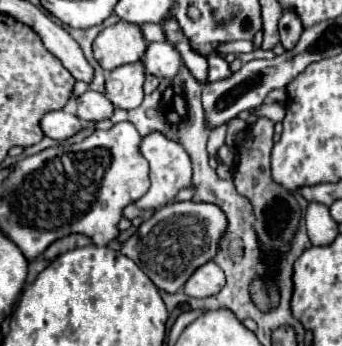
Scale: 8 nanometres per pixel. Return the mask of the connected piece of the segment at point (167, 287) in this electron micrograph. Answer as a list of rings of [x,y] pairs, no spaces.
[[[172,202],[158,208],[150,218],[146,218],[138,232],[134,232],[124,244],[122,254],[132,258],[152,282],[164,292],[178,292],[188,278],[202,264],[210,262],[220,248],[220,238],[228,220],[220,206],[212,206],[208,202]]]

